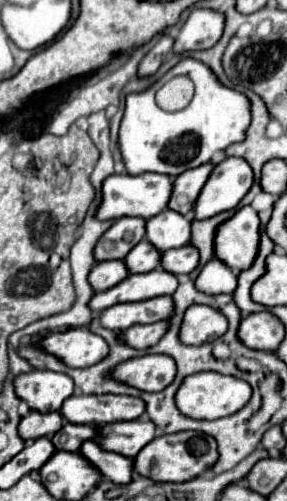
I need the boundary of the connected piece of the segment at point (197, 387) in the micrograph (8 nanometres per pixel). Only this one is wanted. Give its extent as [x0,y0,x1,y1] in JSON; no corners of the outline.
[175,371,251,419]

